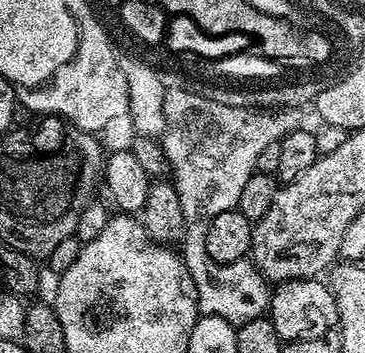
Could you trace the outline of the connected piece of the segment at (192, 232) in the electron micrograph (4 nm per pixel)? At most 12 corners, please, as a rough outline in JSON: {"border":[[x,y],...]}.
{"border":[[171,87],[160,136],[199,312],[234,326],[272,294],[249,258],[213,263],[216,213],[299,112]]}

